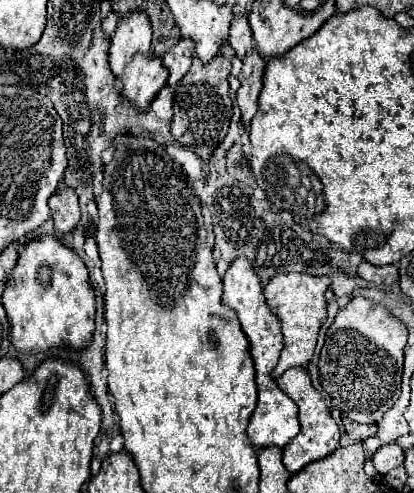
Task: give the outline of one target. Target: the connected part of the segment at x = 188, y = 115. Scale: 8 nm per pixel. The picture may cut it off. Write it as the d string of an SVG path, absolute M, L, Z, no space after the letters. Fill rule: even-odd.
M219 52L215 58L207 64L203 64L197 56L193 56L193 64L183 76L175 88L175 100L173 100L173 120L171 120L171 134L173 138L189 146L201 160L209 160L213 148L225 138L229 120L233 116L233 102L229 96L229 76L231 62Z

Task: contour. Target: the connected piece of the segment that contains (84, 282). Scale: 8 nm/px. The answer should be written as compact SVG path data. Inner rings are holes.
M43 234L19 248L17 266L7 280L1 302L11 324L11 342L19 352L47 352L61 344L83 348L91 342L95 330L95 294L89 272L85 262L57 236Z

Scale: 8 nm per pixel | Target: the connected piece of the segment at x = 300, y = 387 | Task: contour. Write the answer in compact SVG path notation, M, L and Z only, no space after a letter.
M297 366L297 368L289 368L287 372L283 372L277 378L277 386L299 406L299 422L301 422L301 432L287 444L287 448L283 450L283 464L291 474L297 474L307 462L315 462L321 460L325 456L329 456L337 446L339 446L339 426L337 422L331 418L329 408L325 406L323 398L319 396L319 392L313 388L311 384L311 376L307 372L307 368Z

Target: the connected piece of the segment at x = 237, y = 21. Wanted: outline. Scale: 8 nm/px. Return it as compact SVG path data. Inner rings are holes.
M233 16L229 26L229 44L233 46L239 58L253 50L253 34L251 34L247 16Z

